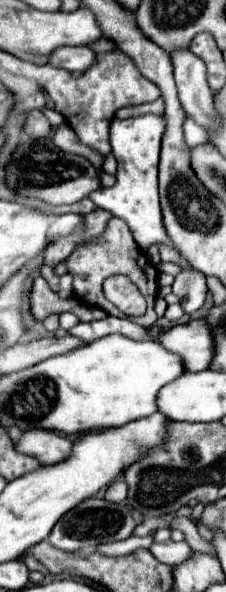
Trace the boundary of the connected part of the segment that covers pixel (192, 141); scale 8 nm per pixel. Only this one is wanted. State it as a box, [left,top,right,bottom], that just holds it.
[183,117,205,147]

